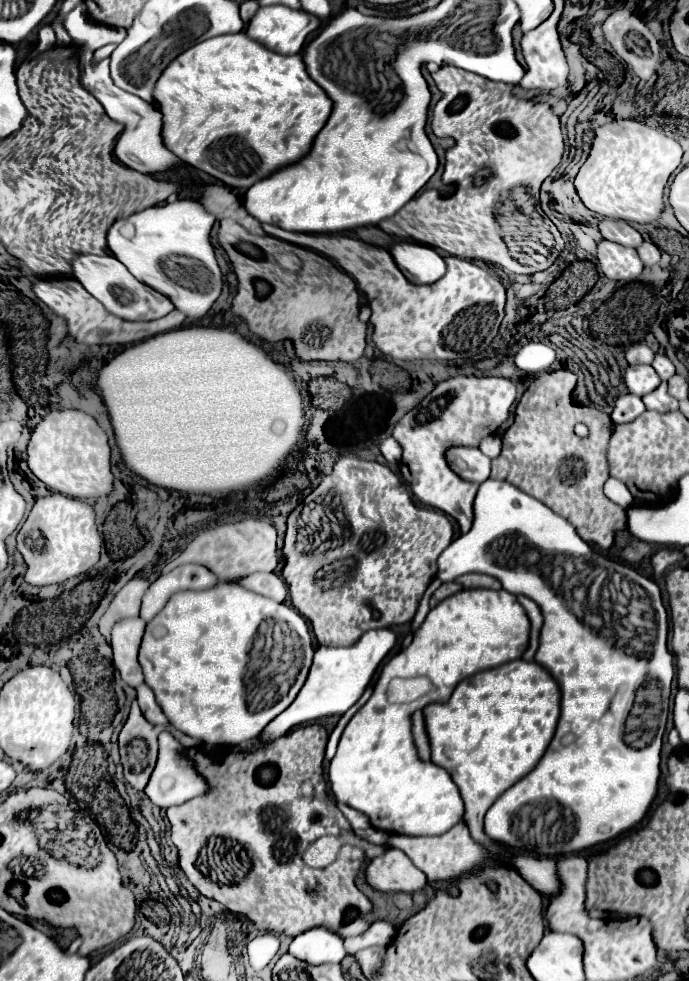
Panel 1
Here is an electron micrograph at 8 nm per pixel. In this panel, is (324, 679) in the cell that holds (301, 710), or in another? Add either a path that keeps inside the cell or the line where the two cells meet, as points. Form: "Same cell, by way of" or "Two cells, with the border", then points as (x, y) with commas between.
Same cell, by way of (321, 699)

